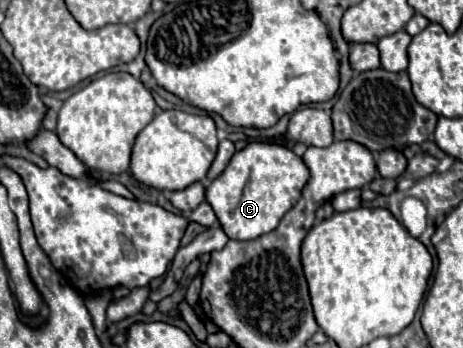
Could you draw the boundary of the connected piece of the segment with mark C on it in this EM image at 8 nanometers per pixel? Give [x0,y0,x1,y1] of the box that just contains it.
[206,141,308,239]

